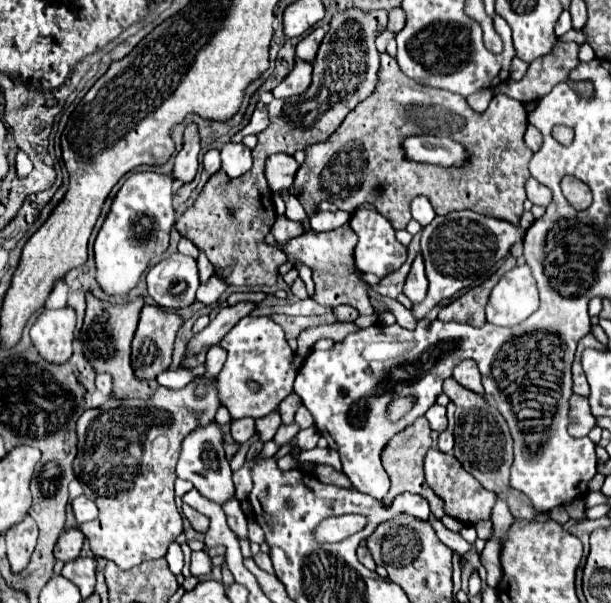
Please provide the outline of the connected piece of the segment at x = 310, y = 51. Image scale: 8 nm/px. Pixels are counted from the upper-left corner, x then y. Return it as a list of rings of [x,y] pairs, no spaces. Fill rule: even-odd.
[[[317,27],[309,35],[305,35],[297,43],[297,59],[301,59],[301,61],[313,61],[315,59],[315,53],[319,49],[319,43],[323,39],[323,35],[325,35],[325,31],[321,27]]]

